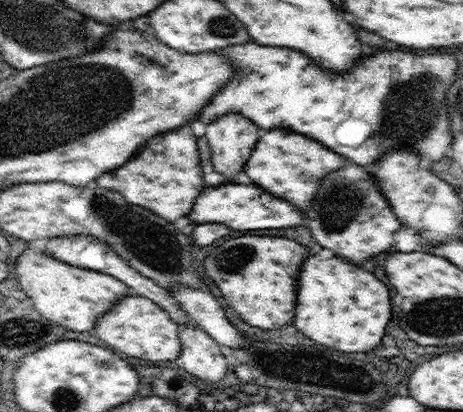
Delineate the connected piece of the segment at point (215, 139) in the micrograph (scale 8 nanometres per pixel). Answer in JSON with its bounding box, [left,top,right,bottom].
[205,113,260,181]

